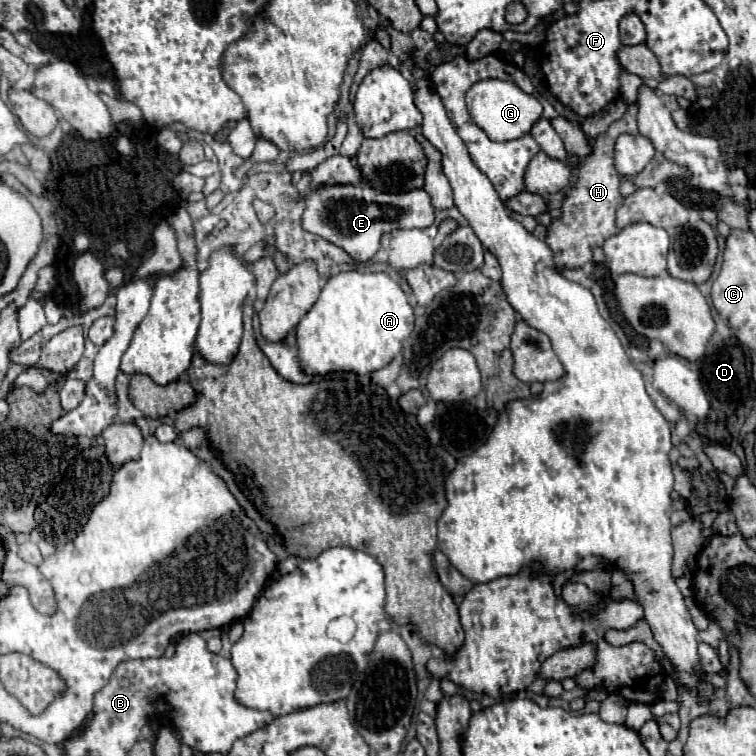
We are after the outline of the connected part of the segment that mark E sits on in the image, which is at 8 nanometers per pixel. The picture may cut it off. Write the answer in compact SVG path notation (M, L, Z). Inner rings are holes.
M323 186L305 198L307 208L303 212L303 228L323 236L325 240L341 246L357 262L367 262L379 250L379 240L385 232L395 228L427 228L435 220L435 208L431 196L425 190L411 190L405 194L383 194L369 186Z

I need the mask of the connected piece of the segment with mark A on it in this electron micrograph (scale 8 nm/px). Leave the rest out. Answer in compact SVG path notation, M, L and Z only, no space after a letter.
M339 272L331 276L321 294L319 300L313 304L313 308L301 318L297 326L297 348L301 366L309 374L327 374L335 370L347 370L357 374L367 374L373 370L379 370L387 366L403 346L403 340L413 332L413 306L407 300L407 294L399 286L397 280L393 280L387 272Z

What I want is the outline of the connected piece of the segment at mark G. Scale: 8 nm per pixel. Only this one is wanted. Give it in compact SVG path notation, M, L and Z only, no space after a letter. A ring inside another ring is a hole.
M481 80L467 92L467 108L473 122L495 142L507 142L527 134L541 118L543 106L533 94L525 94L517 84L505 80Z

